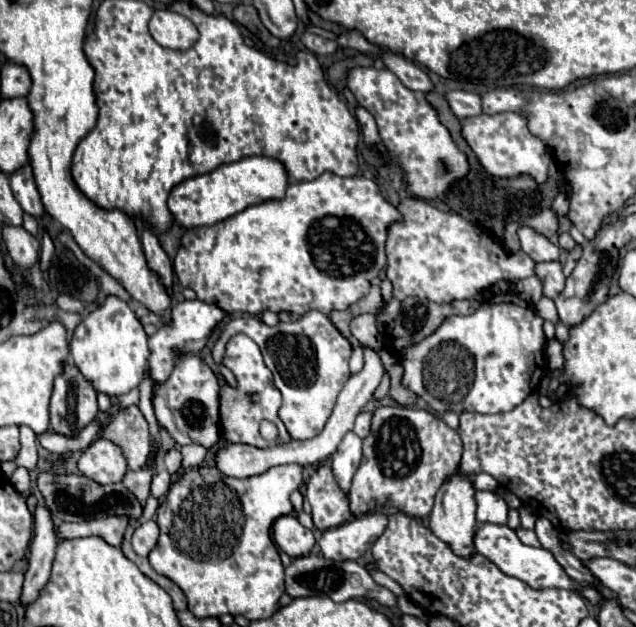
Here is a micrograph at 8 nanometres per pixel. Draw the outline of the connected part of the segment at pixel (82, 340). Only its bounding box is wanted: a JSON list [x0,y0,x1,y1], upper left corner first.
[71,296,149,398]

